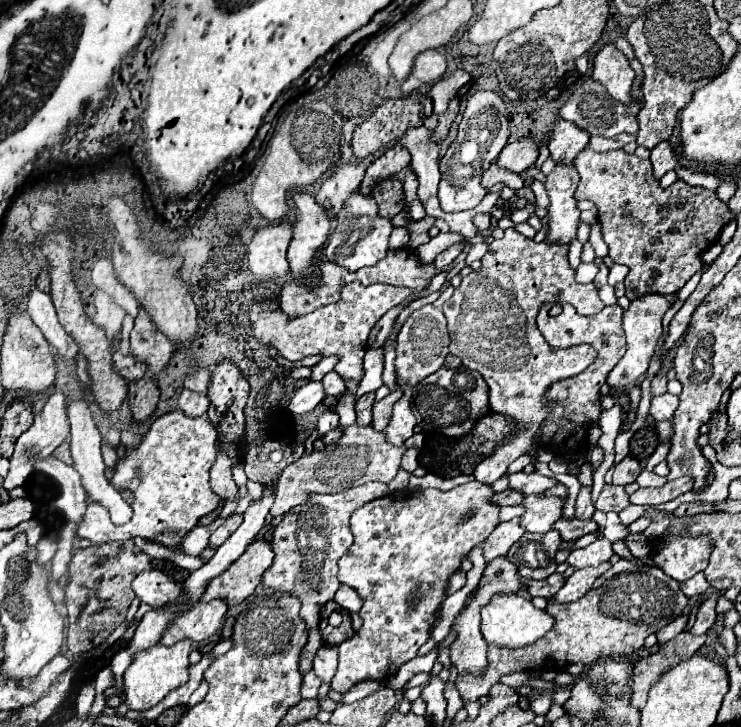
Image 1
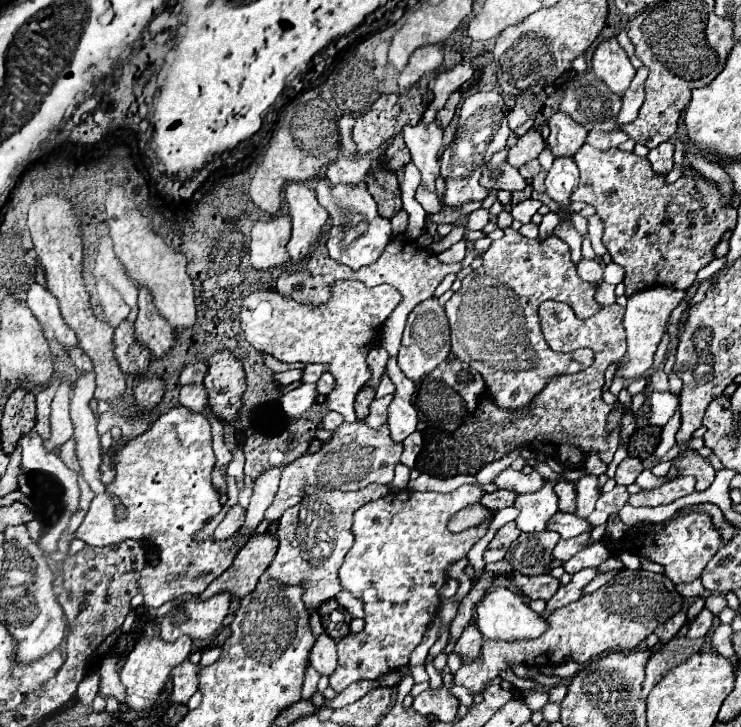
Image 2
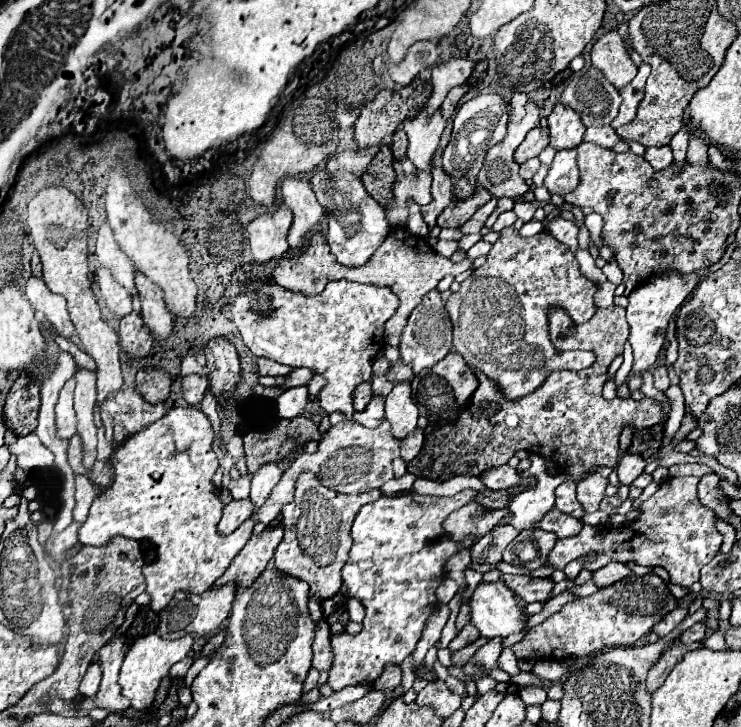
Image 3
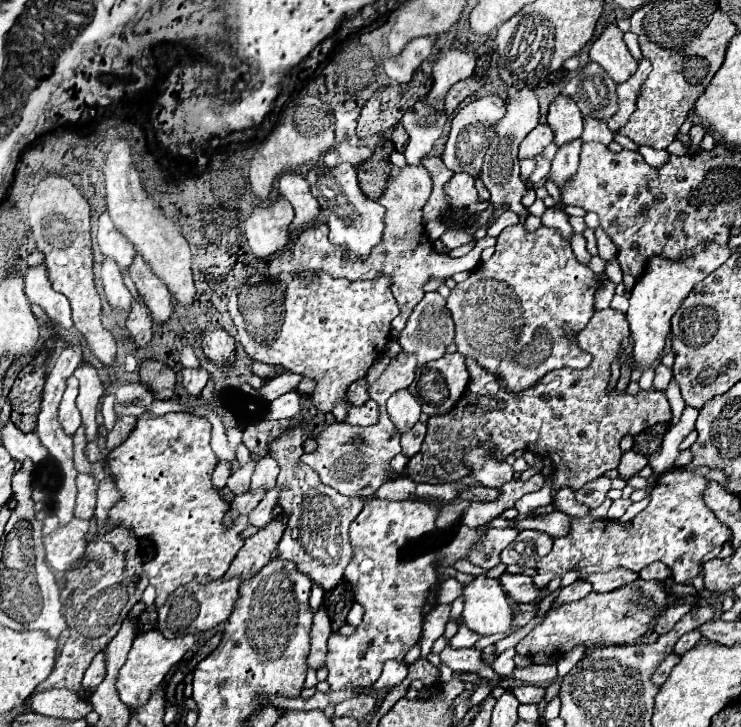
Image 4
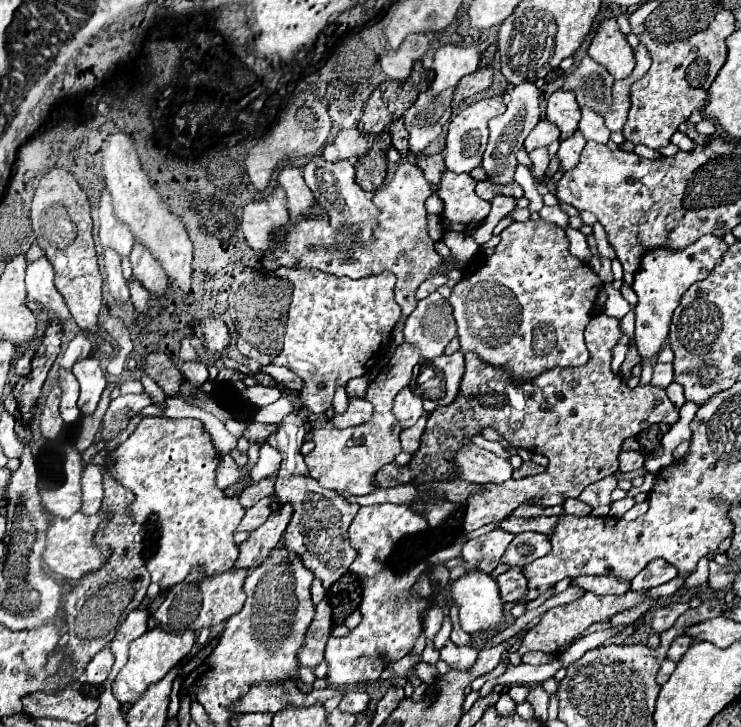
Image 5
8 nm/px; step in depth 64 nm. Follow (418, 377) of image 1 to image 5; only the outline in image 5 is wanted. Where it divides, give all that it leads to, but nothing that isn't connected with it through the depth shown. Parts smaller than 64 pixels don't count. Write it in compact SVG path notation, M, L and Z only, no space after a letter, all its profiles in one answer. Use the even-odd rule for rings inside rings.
M430 294L420 300L404 326L404 342L416 344L424 360L434 360L456 336L456 320L446 298Z

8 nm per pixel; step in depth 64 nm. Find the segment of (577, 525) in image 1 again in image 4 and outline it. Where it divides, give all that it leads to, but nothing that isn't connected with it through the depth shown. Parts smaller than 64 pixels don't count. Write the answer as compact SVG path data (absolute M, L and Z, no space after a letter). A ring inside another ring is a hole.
M554 510L550 514L542 514L542 516L532 516L528 520L522 520L516 528L518 530L524 530L524 528L530 528L530 530L540 530L540 532L546 532L554 538L560 538L560 536L566 536L570 532L570 516L560 512L560 510Z

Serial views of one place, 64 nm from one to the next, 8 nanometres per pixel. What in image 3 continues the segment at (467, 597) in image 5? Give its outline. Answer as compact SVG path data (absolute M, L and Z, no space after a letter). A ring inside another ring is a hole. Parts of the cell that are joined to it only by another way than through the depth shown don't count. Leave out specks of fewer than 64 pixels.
M502 580L480 582L470 598L470 622L486 640L524 632L528 618L528 612L518 606L514 592Z

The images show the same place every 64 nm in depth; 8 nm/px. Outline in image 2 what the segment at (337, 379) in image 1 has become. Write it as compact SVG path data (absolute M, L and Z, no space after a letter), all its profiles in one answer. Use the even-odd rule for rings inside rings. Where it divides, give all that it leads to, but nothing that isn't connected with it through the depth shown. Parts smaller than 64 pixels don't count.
M326 372L319 378L316 385L318 394L328 395L334 388L335 379L329 372Z

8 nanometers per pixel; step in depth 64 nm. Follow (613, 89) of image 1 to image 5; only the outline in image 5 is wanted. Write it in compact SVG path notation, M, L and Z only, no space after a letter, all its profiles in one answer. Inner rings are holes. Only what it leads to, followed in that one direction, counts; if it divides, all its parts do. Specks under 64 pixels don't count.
M608 18L600 24L588 48L588 56L592 56L592 60L600 62L602 66L606 66L606 70L612 74L614 80L622 80L624 76L630 76L636 64L632 56L632 48L628 46L614 18Z

